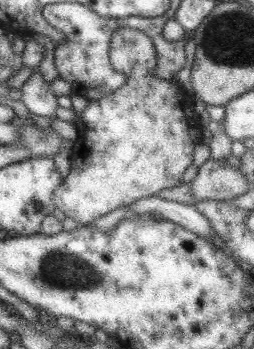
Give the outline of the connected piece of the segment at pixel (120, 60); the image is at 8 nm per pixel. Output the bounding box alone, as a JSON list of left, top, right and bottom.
[53,28,203,226]

